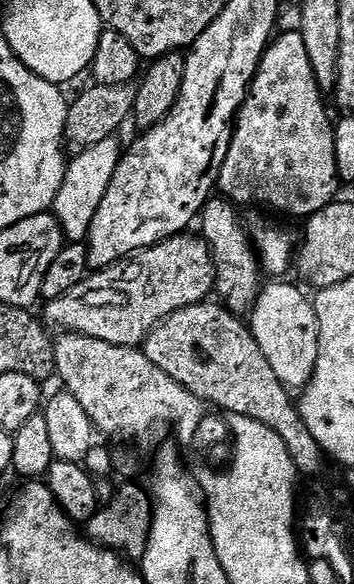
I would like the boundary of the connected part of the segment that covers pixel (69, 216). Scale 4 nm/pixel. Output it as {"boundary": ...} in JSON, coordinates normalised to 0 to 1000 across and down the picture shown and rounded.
{"boundary":[[[325,231],[285,238],[285,245],[263,245],[263,252],[220,257],[192,277],[184,307],[155,336],[150,363],[181,401],[203,414],[232,414],[243,408],[263,368],[274,368],[274,354],[285,354],[285,341],[308,324],[308,307],[319,307],[319,293],[331,293],[342,267],[333,238]]]}

